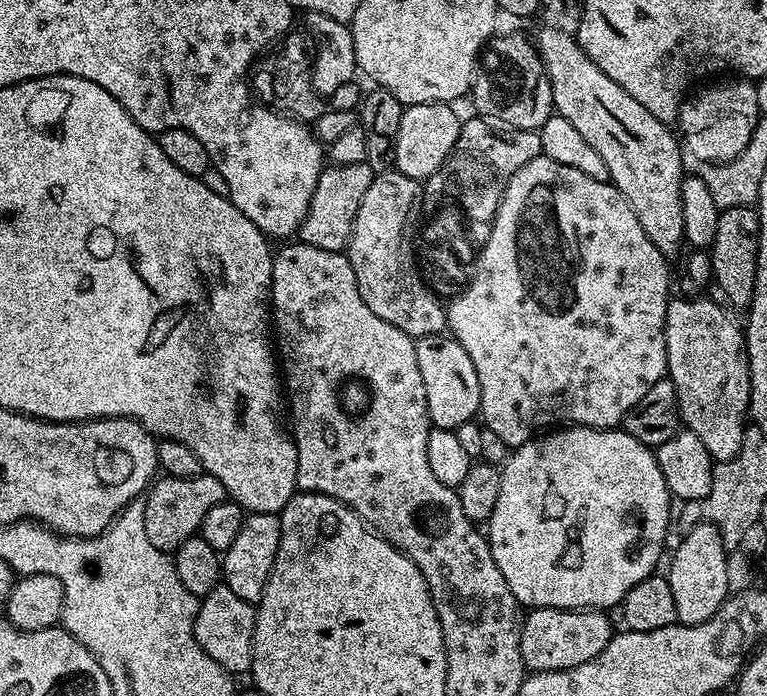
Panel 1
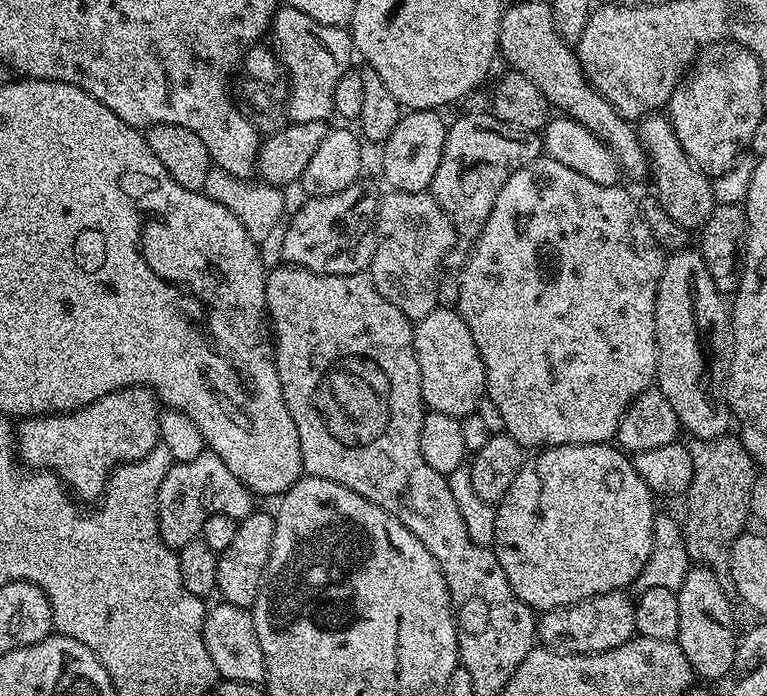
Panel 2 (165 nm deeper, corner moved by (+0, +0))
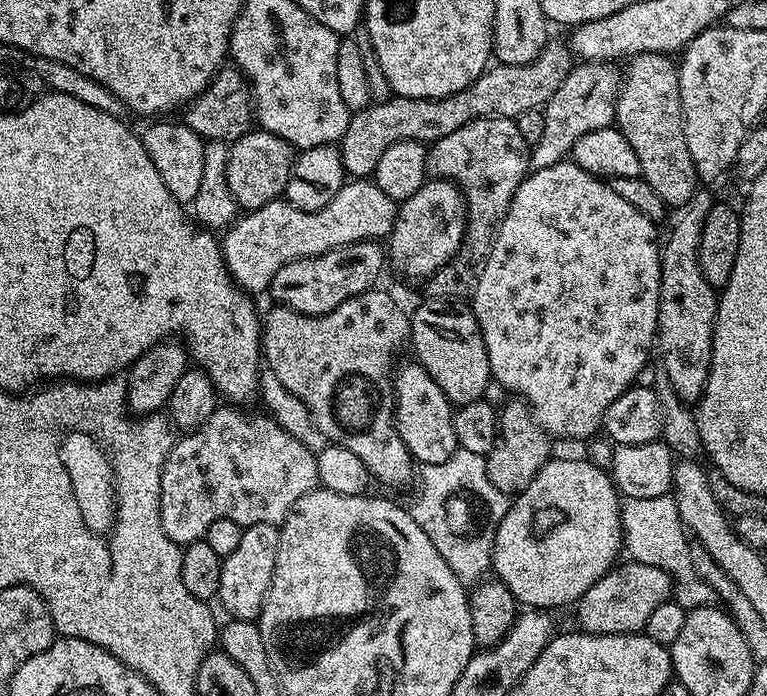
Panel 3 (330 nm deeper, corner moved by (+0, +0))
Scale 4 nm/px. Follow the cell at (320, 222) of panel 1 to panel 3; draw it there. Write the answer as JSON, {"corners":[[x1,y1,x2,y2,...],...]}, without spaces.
{"corners":[[363,240,357,244,347,244,330,250,321,256,311,256,308,260,295,260,278,274,274,274,270,296,277,305,301,312,307,316,330,314,350,297,369,291,372,284,386,268,386,252,375,240]]}

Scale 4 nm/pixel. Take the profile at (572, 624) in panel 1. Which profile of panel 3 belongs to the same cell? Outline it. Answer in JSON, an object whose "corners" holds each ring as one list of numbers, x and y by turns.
{"corners":[[629,559,627,563,628,564,623,564,623,562,617,563,598,582,594,582,594,586,590,586,590,590,586,590,586,594,582,594,580,599,576,601,574,611,576,611,576,620,580,623,577,625,579,625,583,631,593,632,596,636,605,636,606,634,622,634,623,636,626,636,629,634,639,633,646,626,646,618,650,618,650,614,654,611,654,609,658,606,662,606,673,595,673,583,670,574,655,566,643,565,642,562,638,562,633,559]]}

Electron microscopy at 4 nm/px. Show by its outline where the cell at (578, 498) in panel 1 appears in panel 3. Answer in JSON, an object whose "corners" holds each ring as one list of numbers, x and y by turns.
{"corners":[[548,459,542,466,542,470,538,470,538,474,534,474,530,486,526,486,521,490,515,499,509,503,508,513,502,518,502,522,498,526,498,534,494,538,491,566,495,579,502,581,506,586,506,590,510,590,510,594,514,594,517,605,523,606,528,610,557,610,556,608,562,607,563,604,568,604,568,606,575,605,580,596,586,594,586,590,590,590,590,586,594,586,594,582,598,582,617,563,616,551,619,550,620,552,622,548,620,505,621,497,616,491,611,475,605,469,599,468,599,466,592,463,591,459]]}

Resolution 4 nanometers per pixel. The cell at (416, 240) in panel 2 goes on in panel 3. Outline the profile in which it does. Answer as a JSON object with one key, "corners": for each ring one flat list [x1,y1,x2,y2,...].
{"corners":[[439,178,425,179,424,185,414,190,410,198,399,201,392,235,386,240,386,256,391,267,393,264,412,280,427,281,459,250,467,223,468,209,457,184]]}

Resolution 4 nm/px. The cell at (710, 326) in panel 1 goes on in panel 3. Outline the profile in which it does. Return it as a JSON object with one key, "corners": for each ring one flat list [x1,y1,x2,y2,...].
{"corners":[[704,190,696,191,690,202,685,204,677,215,681,216,673,222,672,229,668,232,668,241,663,241,660,254,660,309,656,327,658,352,660,348,660,360,664,363,663,375,667,376,672,391,685,402,699,401,704,393,712,357,712,327,716,324,718,292,710,286,710,282,706,282,702,274,698,264,698,242,702,234,702,226,706,226,706,214,710,214,713,203,714,197,710,193]]}

